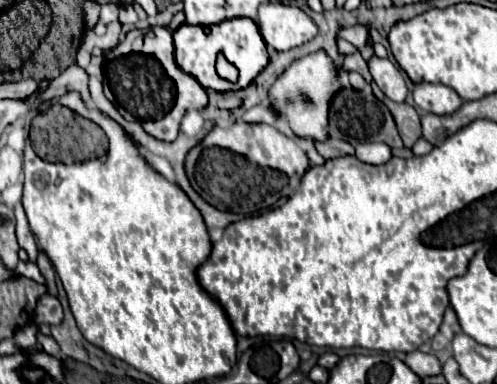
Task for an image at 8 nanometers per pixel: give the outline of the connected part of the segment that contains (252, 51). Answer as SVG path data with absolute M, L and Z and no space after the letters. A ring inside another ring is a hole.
M226 19L224 23L216 23L208 27L210 33L206 33L204 27L196 25L180 25L172 37L174 37L174 49L176 49L176 63L180 65L182 71L188 75L196 77L202 87L214 89L214 91L236 91L248 87L256 75L268 65L268 53L266 53L266 43L260 35L258 25L252 19ZM224 53L224 57L238 69L238 81L230 83L218 77L216 73L216 55Z

